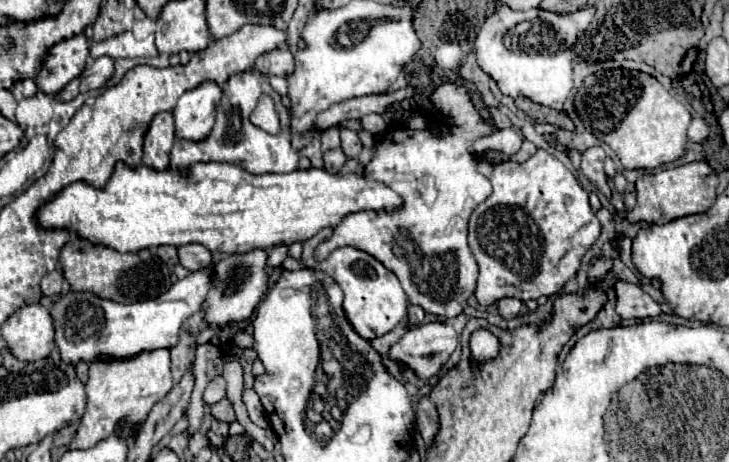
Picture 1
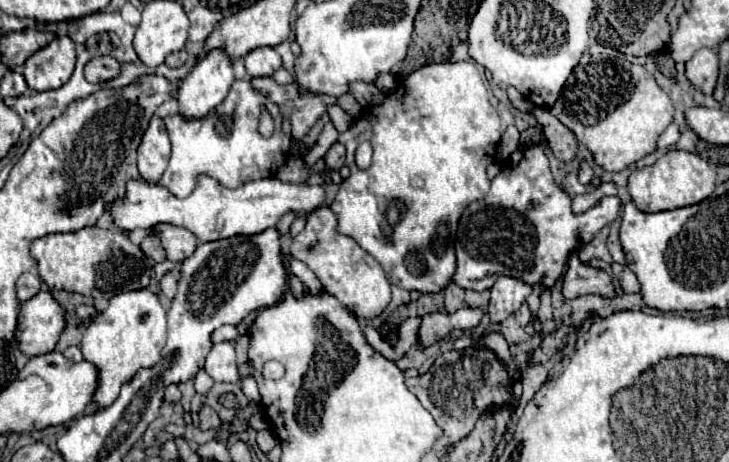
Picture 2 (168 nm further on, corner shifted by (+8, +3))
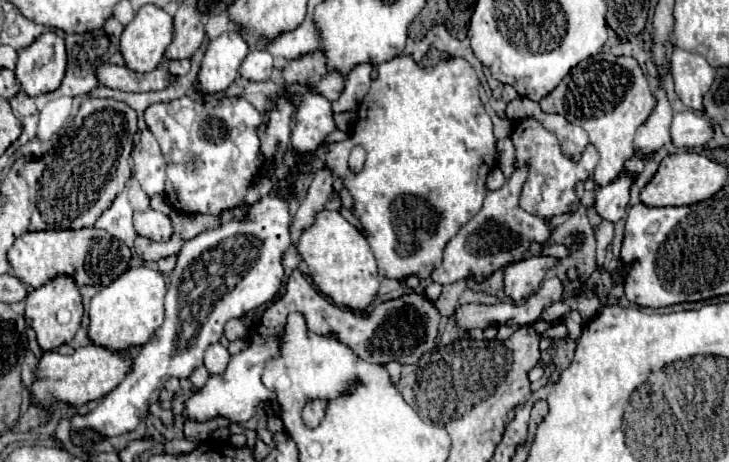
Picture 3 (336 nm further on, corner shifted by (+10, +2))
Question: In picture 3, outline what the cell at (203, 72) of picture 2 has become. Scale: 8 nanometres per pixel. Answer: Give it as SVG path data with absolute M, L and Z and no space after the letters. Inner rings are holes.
M225 32L219 38L211 40L199 70L199 78L193 86L201 94L219 94L227 90L237 78L239 64L247 56L249 46L239 32Z

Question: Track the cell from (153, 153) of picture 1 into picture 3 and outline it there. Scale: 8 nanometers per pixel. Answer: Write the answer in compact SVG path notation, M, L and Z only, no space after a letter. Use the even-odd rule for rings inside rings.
M149 130L141 132L141 138L133 148L133 176L147 196L163 192L165 158L157 138L153 138Z

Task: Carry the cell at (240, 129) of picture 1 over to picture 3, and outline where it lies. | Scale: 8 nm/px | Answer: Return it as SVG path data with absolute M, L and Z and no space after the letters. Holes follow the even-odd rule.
M183 96L169 104L153 104L145 110L145 122L153 136L159 140L161 150L167 158L167 180L165 194L173 210L187 214L217 214L223 208L239 204L247 188L253 184L255 176L263 170L267 162L261 154L259 128L263 124L263 114L255 110L245 98L221 98L215 102L197 102L195 98Z

